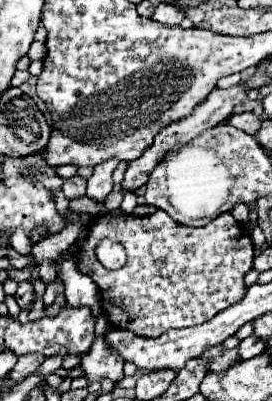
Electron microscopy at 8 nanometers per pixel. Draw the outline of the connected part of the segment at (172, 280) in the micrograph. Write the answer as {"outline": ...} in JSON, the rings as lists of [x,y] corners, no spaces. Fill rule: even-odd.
{"outline":[[[163,210],[141,218],[131,214],[107,214],[93,218],[83,250],[73,248],[73,254],[79,270],[93,276],[99,286],[109,322],[115,328],[123,326],[145,338],[157,338],[165,330],[197,326],[211,320],[217,312],[243,296],[243,276],[253,266],[249,232],[229,212],[219,214],[201,228],[179,224]],[[101,240],[117,240],[125,248],[127,262],[123,268],[103,268],[95,256],[95,246]]]}

